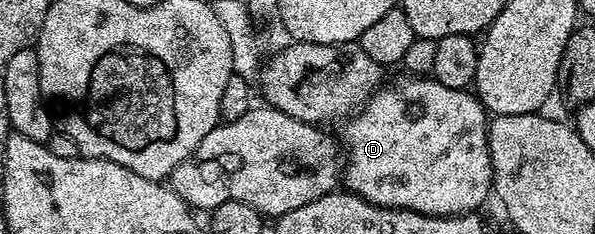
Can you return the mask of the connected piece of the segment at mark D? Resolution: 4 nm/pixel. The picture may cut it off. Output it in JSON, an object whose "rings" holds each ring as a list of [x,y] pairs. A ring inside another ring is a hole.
{"rings":[[[402,75],[399,81],[394,81],[391,85],[389,83],[383,84],[378,92],[358,110],[357,114],[345,122],[345,125],[346,130],[342,133],[343,139],[346,140],[346,149],[344,145],[344,185],[349,192],[362,197],[368,203],[389,209],[407,209],[433,217],[458,217],[462,213],[473,213],[481,210],[480,207],[485,203],[486,196],[488,198],[491,196],[494,172],[490,162],[488,139],[486,138],[488,114],[486,108],[473,92],[444,87],[444,83],[435,81],[430,75]]]}

